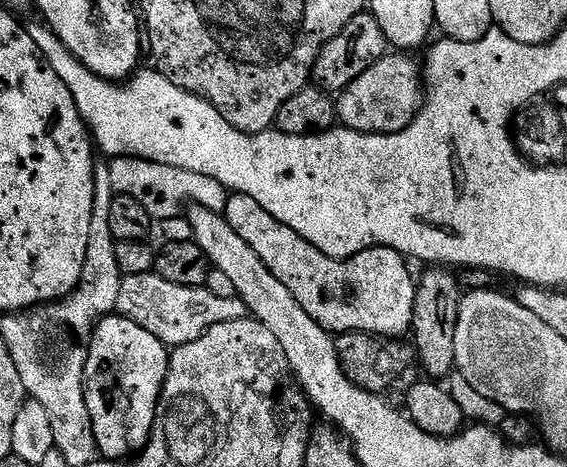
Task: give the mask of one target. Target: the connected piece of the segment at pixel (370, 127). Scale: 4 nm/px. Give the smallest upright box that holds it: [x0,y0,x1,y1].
[336,53,426,135]

